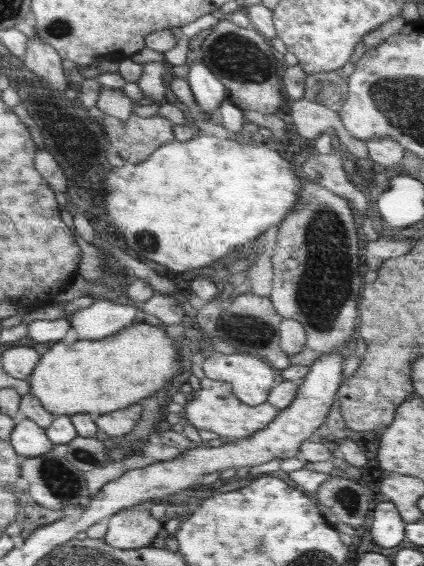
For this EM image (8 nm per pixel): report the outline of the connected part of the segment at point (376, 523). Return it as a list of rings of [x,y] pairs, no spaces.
[[[378,502],[369,527],[370,537],[380,547],[396,547],[405,537],[405,521],[392,502]]]

